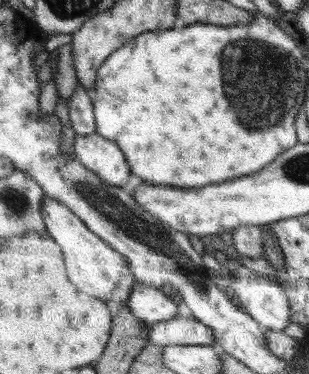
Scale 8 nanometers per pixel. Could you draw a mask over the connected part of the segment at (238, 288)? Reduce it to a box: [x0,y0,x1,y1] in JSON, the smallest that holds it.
[230,265,291,331]

